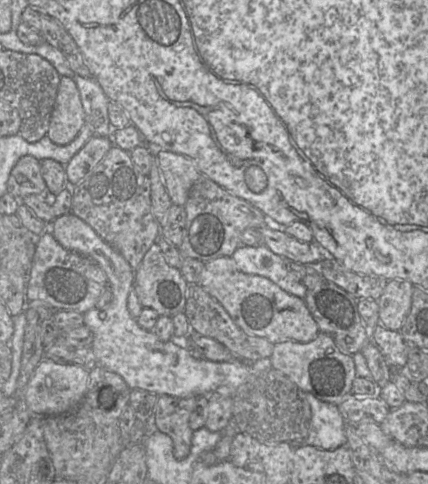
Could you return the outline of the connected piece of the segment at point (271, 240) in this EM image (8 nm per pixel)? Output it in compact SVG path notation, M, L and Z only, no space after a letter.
M269 227L259 229L263 245L288 261L303 265L314 265L325 258L333 258L330 253L316 241L306 243L289 236L282 230Z

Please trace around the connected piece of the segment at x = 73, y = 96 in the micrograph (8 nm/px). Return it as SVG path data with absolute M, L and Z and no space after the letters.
M61 76L47 136L58 145L71 143L85 125L79 90L72 78Z

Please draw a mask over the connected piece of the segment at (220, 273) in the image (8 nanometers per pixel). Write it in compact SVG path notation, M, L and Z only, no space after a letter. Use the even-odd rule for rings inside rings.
M232 257L205 262L199 285L222 305L234 323L248 335L277 344L308 343L320 333L303 299L288 294L268 278L240 271Z

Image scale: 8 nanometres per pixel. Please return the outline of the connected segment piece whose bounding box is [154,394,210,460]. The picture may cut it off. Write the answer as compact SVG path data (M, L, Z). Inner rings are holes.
M196 395L188 398L158 396L154 410L156 430L167 434L174 443L174 456L185 459L191 450L194 431L189 425L190 417L202 398L207 395Z

